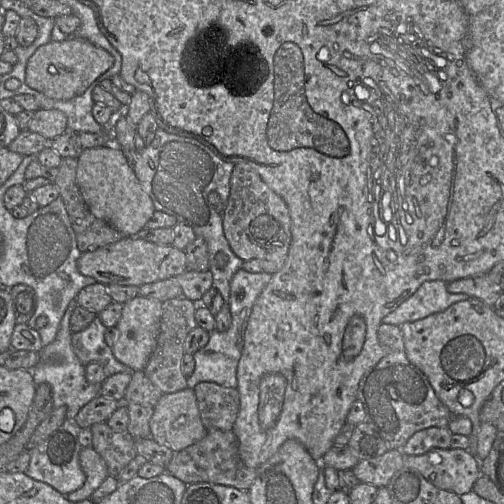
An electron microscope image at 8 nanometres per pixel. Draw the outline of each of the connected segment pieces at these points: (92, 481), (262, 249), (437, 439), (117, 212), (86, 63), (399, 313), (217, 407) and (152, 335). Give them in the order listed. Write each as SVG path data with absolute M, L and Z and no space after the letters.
M83 447L79 454L80 466L86 475L84 485L65 496L71 502L91 499L94 491L108 476L108 469L101 456L92 447Z
M235 164L230 180L230 194L222 213L224 235L232 251L243 261L257 259L263 271L278 272L284 265L291 243L291 220L288 207L246 164Z
M430 427L414 433L402 447L404 455L417 456L440 448L450 448L452 432L448 427Z
M113 138L114 145L84 149L77 158L76 182L91 213L120 231L134 237L143 229L155 212L150 196L142 188L124 151Z
M86 39L51 40L37 48L29 58L25 81L49 98L70 100L83 94L113 63L114 58L109 52Z
M442 280L426 281L416 292L386 315L383 323L397 325L423 319L431 314L442 312L452 304L471 298L464 293L450 293L447 283Z
M204 381L193 389L201 421L205 428L232 430L240 406L237 388L228 388Z
M137 295L123 304L117 328L117 339L111 347L113 355L133 371L143 371L156 346L162 314L162 302Z

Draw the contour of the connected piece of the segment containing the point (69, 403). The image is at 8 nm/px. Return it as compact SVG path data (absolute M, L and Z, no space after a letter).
M72 300L69 303L54 341L43 347L39 352L41 353L42 361L31 370L36 386L40 384L48 384L50 386L54 408L61 406L67 408L66 419L68 420L74 419L84 405L101 393L101 384L91 384L87 381L85 367L79 361L72 348L70 318L73 313L74 302L75 300Z

